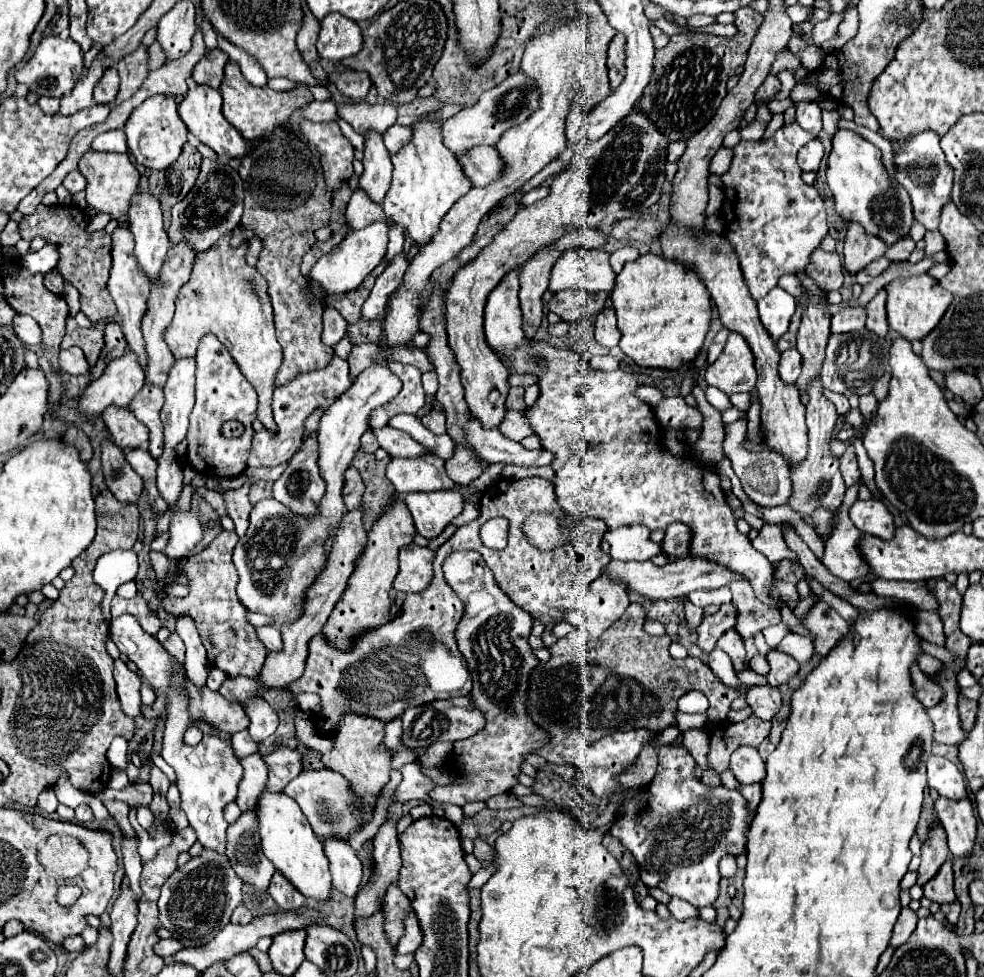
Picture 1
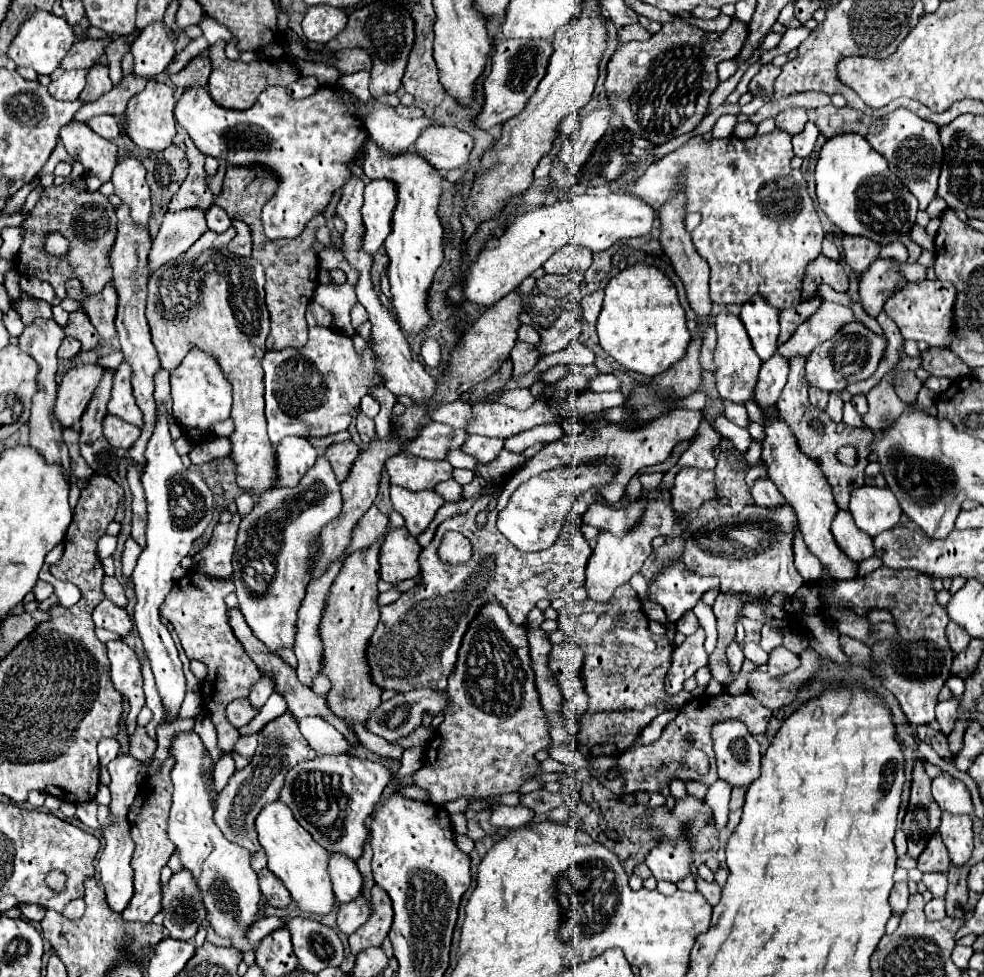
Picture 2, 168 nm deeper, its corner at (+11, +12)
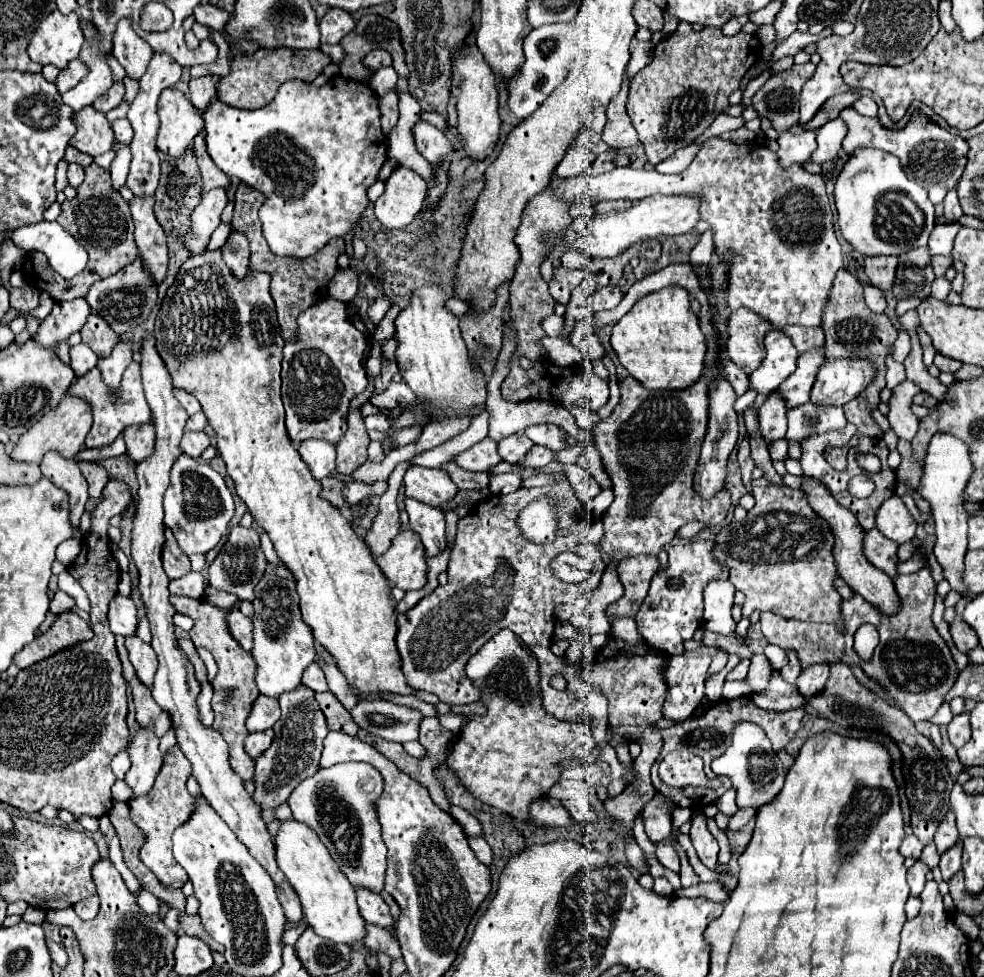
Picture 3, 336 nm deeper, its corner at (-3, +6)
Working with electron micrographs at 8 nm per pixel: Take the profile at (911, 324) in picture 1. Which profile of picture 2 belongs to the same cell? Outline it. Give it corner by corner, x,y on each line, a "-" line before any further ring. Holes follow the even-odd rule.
907,281
899,291
895,291
883,305
885,313
899,325
899,331
905,339
925,341
929,347
947,347
951,333
951,317
953,317
953,301
955,287
949,281

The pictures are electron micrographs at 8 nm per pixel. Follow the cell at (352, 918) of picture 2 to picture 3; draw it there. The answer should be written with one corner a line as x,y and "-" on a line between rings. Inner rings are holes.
367,925
367,937
363,939
363,943
377,953
385,953
391,959
401,959
401,949
399,949
399,941
395,939
395,935
391,935
385,929
379,929
377,925

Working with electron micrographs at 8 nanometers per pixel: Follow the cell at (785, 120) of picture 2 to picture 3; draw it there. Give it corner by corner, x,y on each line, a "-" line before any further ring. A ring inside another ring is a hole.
799,127
781,133
777,143
779,143
777,157
779,157
779,163
785,167
807,163
811,159
811,153
817,147
815,131
799,129

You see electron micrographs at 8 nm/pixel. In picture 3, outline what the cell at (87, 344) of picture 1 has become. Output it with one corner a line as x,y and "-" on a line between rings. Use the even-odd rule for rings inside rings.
99,315
87,317
87,323
81,329
81,337
83,343
89,345
97,357
109,357
111,349
119,341
119,335

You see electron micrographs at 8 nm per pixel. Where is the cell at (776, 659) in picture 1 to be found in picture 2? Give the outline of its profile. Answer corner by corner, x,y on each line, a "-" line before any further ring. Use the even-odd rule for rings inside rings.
775,647
769,653
769,661
767,661
767,671
771,677
779,677
785,675
793,669
799,667
799,657
793,655
791,651
787,651
785,647

